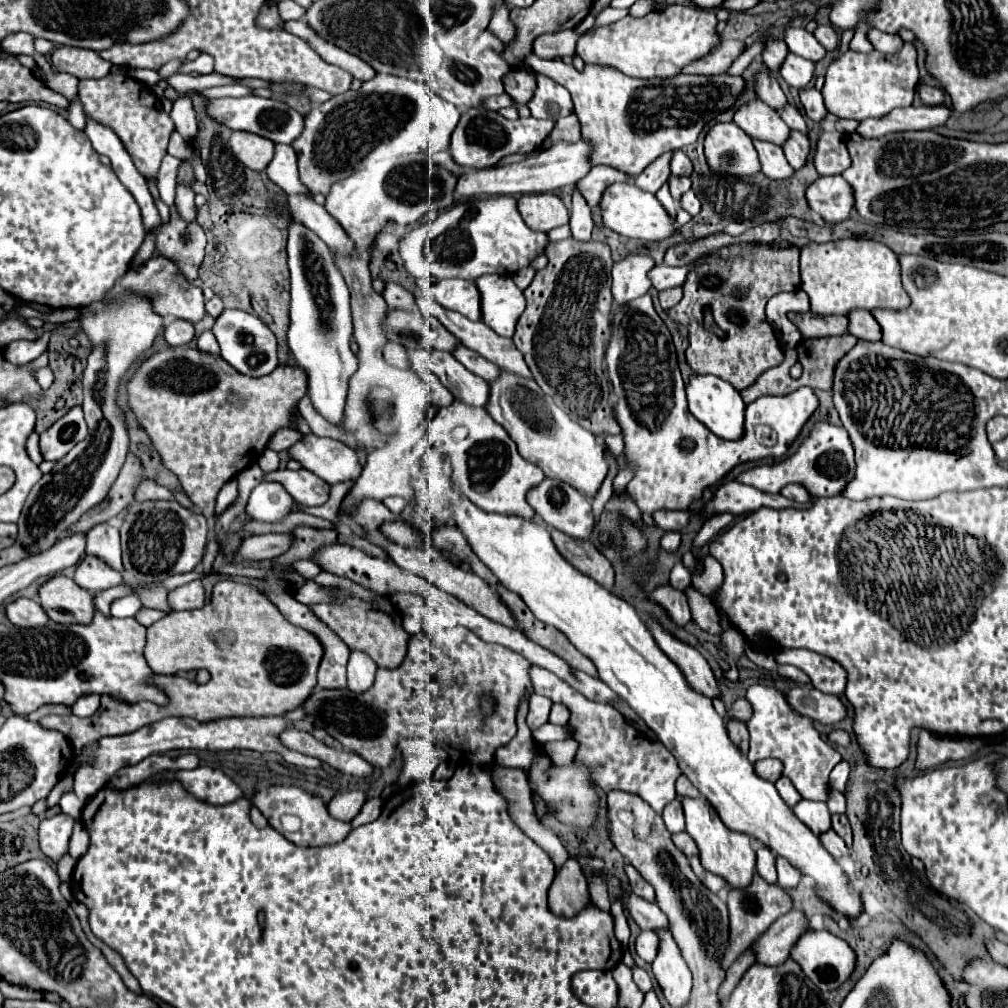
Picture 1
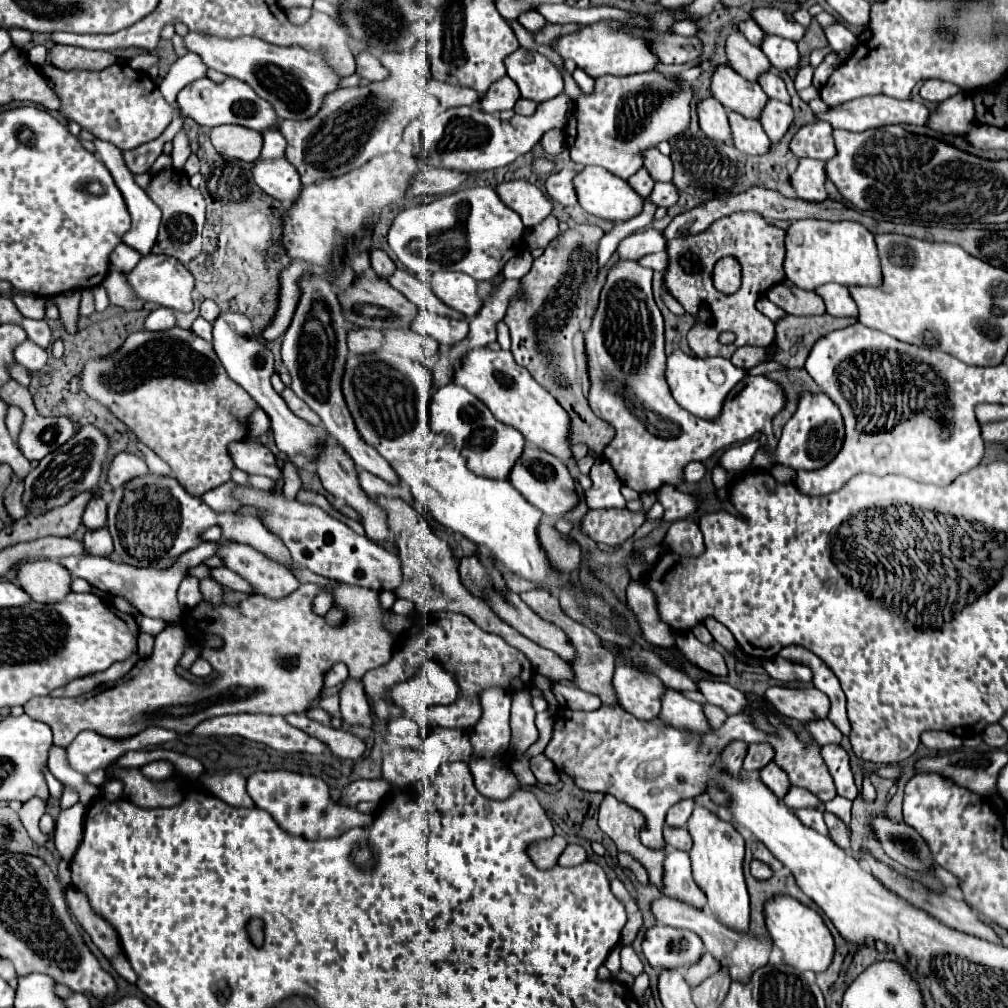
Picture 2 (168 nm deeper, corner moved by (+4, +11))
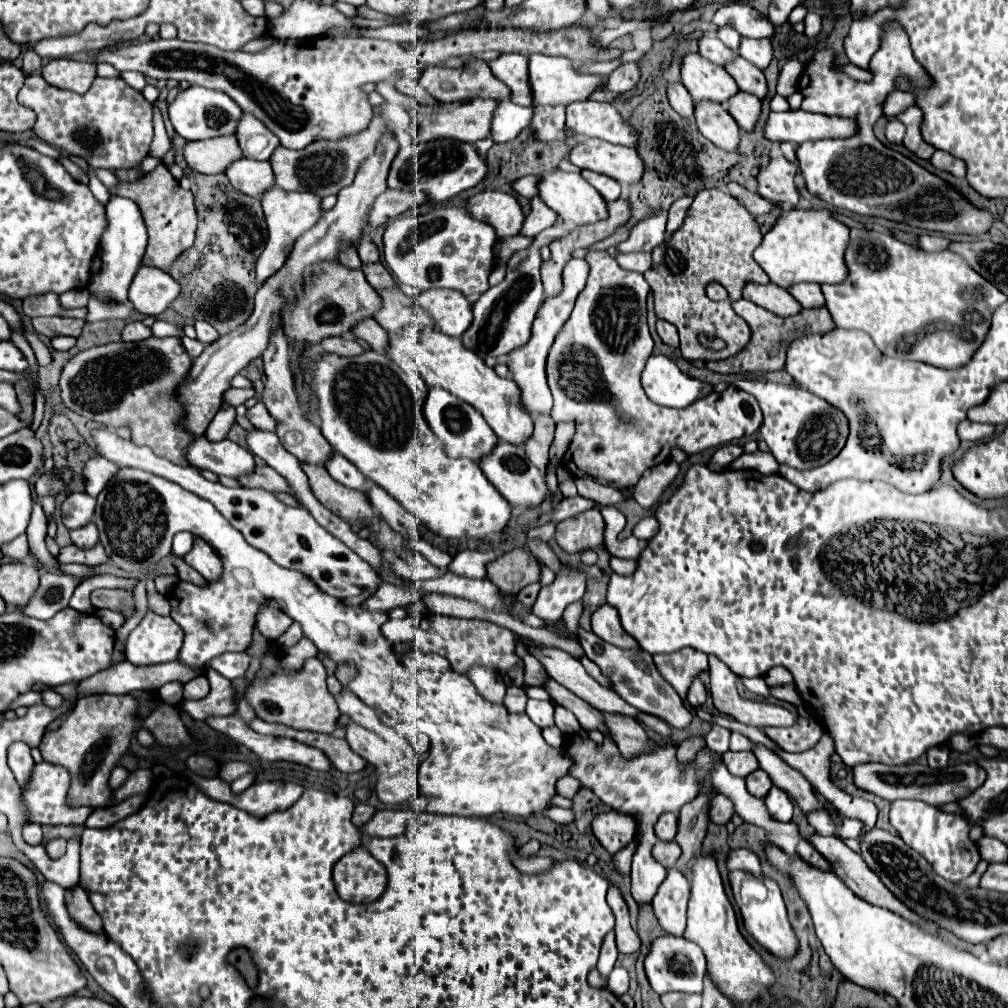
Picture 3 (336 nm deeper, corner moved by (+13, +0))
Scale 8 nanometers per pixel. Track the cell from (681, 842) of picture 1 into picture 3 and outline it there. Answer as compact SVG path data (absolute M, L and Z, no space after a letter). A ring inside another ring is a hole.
M656 841L656 845L652 847L652 857L658 863L662 863L666 869L670 869L670 867L674 867L676 859L680 857L680 847L674 841L672 843L660 843L660 841Z

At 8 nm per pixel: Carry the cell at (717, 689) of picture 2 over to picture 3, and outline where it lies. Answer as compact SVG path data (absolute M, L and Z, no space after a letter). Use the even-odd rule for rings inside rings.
M754 743L754 755L756 755L758 763L760 763L760 769L768 773L768 777L772 779L772 783L776 787L780 787L782 791L786 791L790 797L796 799L796 803L798 803L798 807L802 809L804 815L824 809L824 805L814 795L812 785L806 781L806 777L802 773L788 767L780 757L776 757L764 745Z

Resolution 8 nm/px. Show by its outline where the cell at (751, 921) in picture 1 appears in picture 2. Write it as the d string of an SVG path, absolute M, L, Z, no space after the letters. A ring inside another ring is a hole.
M705 952L699 962L695 962L687 972L685 972L685 980L689 982L689 986L697 986L701 984L705 978L709 978L713 972L719 970L719 962L709 956L709 952Z

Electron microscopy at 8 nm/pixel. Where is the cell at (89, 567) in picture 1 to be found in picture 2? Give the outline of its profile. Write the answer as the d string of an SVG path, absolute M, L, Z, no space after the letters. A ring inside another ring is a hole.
M101 528L97 532L85 532L85 540L83 540L83 548L85 554L91 556L111 556L113 554L113 540L107 528Z

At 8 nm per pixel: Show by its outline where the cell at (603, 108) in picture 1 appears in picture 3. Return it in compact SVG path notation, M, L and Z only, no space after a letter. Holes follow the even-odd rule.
M582 171L582 177L594 185L594 189L604 197L606 203L620 199L620 185L614 179L608 179L606 175L596 175L592 171Z

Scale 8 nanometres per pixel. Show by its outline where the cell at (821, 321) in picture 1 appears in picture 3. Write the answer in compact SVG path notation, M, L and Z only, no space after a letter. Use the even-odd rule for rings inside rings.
M746 283L742 289L742 297L780 317L796 315L796 311L802 309L800 303L796 303L796 299L792 299L792 295L788 295L786 289L778 287L776 283Z

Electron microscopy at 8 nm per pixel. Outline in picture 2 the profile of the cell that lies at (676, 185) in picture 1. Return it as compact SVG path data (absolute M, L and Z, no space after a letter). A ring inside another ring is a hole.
M651 148L645 152L645 164L649 174L653 174L655 182L671 182L673 180L673 160L669 156L663 156L657 148Z

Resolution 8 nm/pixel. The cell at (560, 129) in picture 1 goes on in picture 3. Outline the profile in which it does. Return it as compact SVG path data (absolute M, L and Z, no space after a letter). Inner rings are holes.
M530 175L530 177L522 177L522 179L516 179L516 183L512 183L512 189L526 197L526 199L532 199L536 195L536 183L538 183L538 177L536 175Z

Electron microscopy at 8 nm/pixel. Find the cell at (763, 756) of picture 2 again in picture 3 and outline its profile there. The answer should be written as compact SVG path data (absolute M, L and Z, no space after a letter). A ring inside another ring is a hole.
M726 751L722 755L722 759L724 759L724 765L728 767L728 771L732 775L736 775L736 777L742 777L742 779L758 769L758 761L756 761L754 753L746 753L746 751L732 753L732 751Z

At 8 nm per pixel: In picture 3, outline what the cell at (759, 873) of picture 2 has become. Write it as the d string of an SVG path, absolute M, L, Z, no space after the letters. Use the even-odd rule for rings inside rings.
M732 871L730 875L728 875L728 879L730 879L730 885L732 885L732 893L734 893L734 899L736 899L736 903L738 903L738 907L740 907L740 913L742 913L742 921L744 921L744 927L746 927L746 931L750 933L750 935L754 935L754 939L760 943L760 945L764 945L770 953L774 953L774 955L778 955L778 957L792 957L794 953L796 953L796 935L794 935L794 931L792 931L792 927L790 927L790 923L788 923L788 915L786 915L786 907L784 907L784 901L782 901L782 895L780 895L780 887L776 885L776 881L766 881L766 887L768 887L768 897L762 901L762 903L756 903L754 907L750 907L750 905L744 905L742 901L740 901L740 881L746 877L746 873L744 871Z

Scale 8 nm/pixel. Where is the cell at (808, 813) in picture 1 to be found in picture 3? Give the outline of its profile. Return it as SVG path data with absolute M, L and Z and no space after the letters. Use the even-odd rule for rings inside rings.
M772 787L768 791L768 795L764 797L764 805L766 805L772 819L776 819L780 823L788 823L792 819L794 805L792 805L790 797L780 787Z

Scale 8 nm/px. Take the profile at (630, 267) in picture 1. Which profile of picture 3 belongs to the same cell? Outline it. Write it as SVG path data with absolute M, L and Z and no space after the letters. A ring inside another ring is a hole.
M662 209L648 211L644 219L640 219L630 229L630 237L618 243L618 251L652 251L656 245L664 241L666 233L666 213Z

